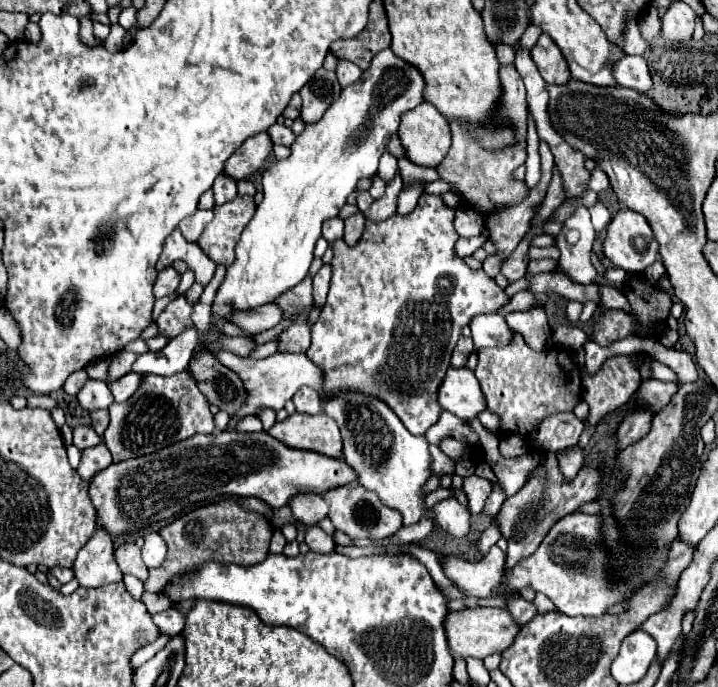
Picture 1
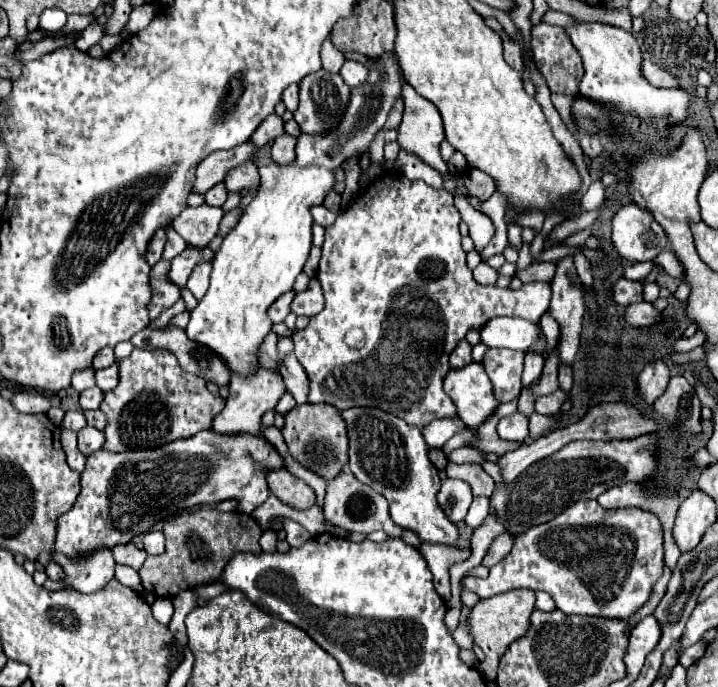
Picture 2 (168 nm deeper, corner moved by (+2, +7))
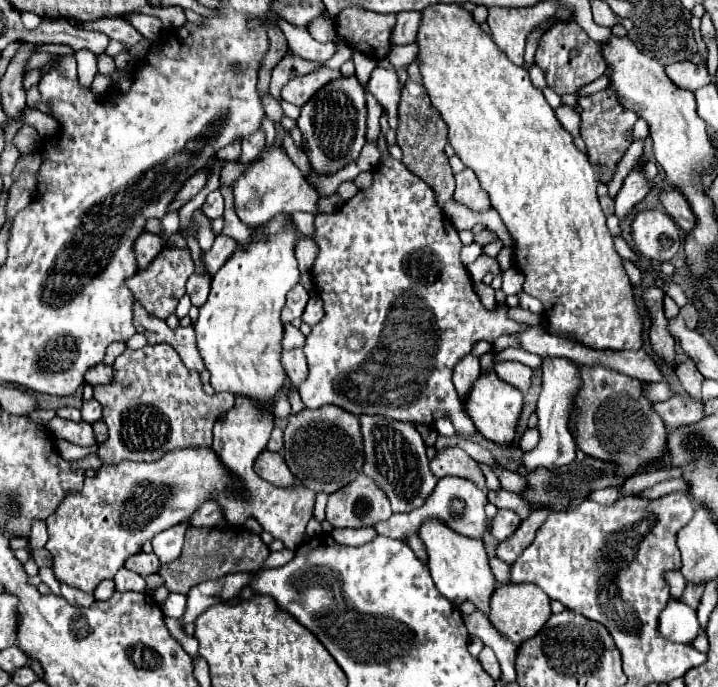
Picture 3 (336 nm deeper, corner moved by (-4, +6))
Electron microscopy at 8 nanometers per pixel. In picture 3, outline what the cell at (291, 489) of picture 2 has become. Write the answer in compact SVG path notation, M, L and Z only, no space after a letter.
M262 451L262 455L258 455L258 459L254 463L254 471L258 473L260 479L264 479L276 487L296 487L298 485L296 477L288 469L288 465L284 463L280 453Z

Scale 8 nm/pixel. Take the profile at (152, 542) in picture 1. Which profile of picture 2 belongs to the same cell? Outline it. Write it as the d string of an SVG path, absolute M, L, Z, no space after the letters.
M150 530L144 534L144 550L148 554L162 554L164 552L164 534L160 530Z

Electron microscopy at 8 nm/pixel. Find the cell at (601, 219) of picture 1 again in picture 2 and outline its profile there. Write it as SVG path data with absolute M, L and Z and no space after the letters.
M600 180L590 184L590 190L582 196L582 204L586 210L594 210L604 202L604 186Z

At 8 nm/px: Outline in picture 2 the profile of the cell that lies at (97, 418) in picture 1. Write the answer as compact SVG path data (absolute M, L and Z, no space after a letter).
M88 410L88 412L84 412L84 416L86 416L86 420L88 420L90 426L94 426L94 428L98 428L98 430L104 430L104 426L106 426L106 416L104 416L100 410Z

